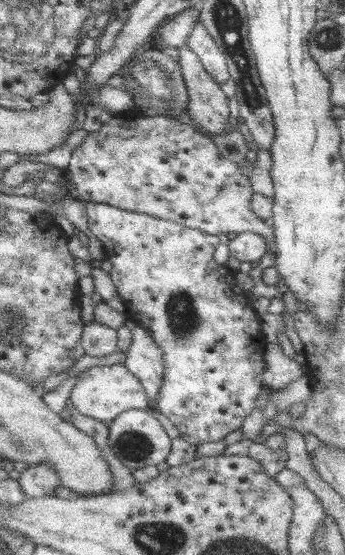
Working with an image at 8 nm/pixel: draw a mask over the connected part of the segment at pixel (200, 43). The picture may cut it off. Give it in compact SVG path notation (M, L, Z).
M200 21L194 23L194 27L192 27L192 31L190 31L185 45L190 48L192 52L196 53L203 67L214 81L218 84L222 84L225 80L228 80L229 74L224 55L220 52L220 49L208 33L206 33Z

